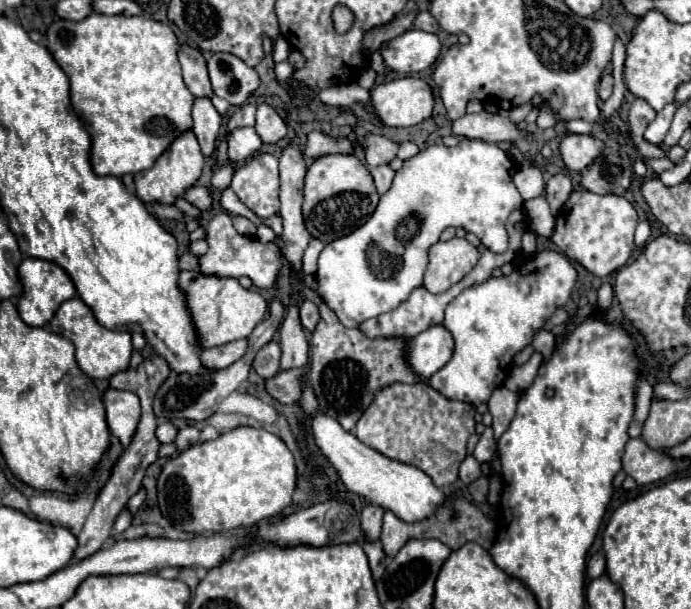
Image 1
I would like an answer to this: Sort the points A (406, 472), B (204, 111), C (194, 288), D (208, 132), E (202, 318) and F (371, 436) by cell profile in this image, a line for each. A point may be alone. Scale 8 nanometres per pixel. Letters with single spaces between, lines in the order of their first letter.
A
B D
C E
F

